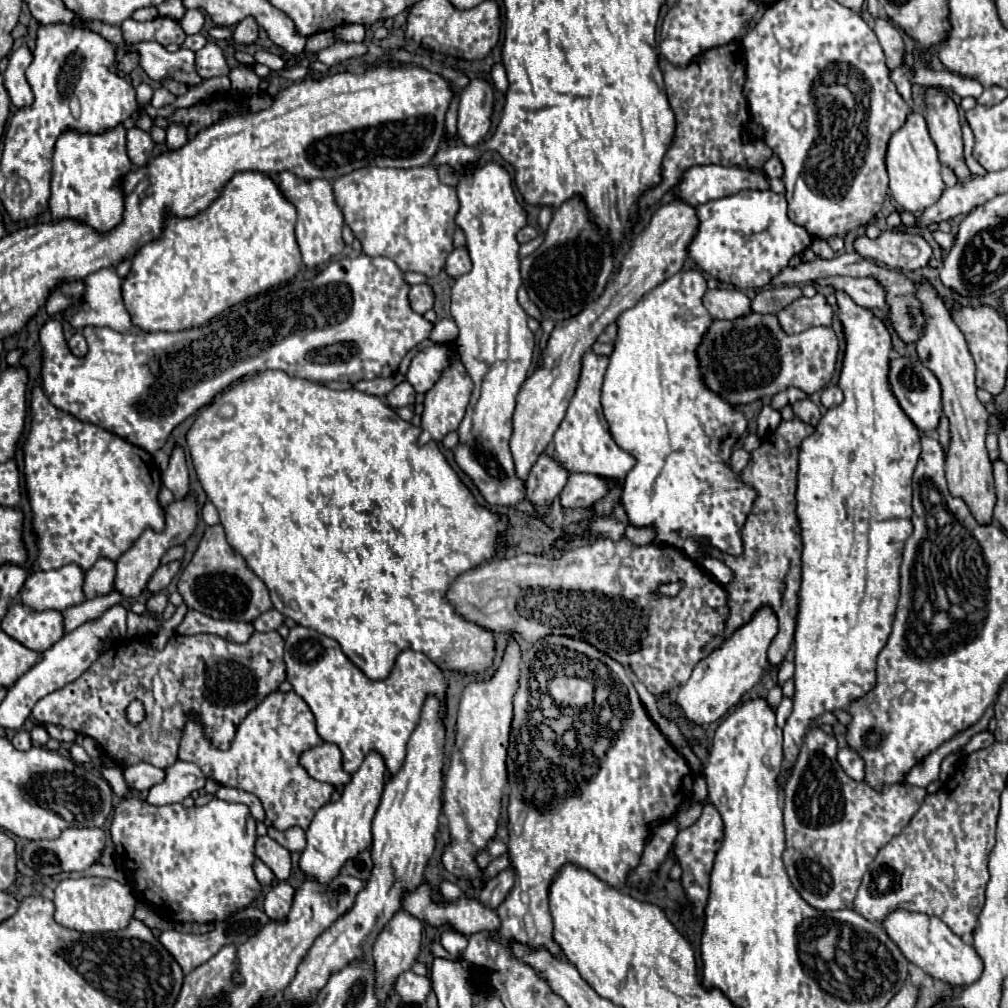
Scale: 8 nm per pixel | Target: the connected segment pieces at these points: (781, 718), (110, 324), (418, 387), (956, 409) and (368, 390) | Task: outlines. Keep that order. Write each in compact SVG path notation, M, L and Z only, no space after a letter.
M785 696L785 698L781 700L781 704L777 706L777 726L783 728L789 716L791 716L791 698Z
M103 268L97 270L93 274L89 274L87 278L83 278L85 284L85 292L83 292L83 300L65 308L63 316L65 320L75 328L75 330L83 330L85 326L99 326L99 328L111 328L115 332L127 332L131 330L131 318L123 306L123 298L121 298L121 278L117 276L115 268Z
M433 344L415 354L407 372L407 380L415 392L425 394L435 386L435 378L439 378L439 370L447 366L447 358L451 358L451 354L453 348L447 344Z
M929 284L919 286L919 298L925 306L927 326L925 336L917 342L919 360L939 378L943 388L943 414L949 420L949 434L951 442L947 448L947 462L945 462L945 476L949 484L949 492L959 496L967 502L973 516L979 524L989 524L993 518L995 506L995 490L993 490L993 472L991 472L991 458L985 448L985 434L987 434L987 410L977 398L975 386L975 362L967 348L965 336L951 320L943 300Z
M395 374L391 378L375 378L375 380L365 380L365 382L357 382L355 388L365 392L365 394L373 394L379 398L385 398L401 380L405 380L403 374Z

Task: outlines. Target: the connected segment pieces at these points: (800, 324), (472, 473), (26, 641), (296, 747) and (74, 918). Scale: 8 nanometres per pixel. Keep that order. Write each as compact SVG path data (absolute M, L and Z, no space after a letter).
M815 294L813 298L801 296L789 308L781 310L777 318L785 334L797 334L811 326L831 326L833 308L827 304L823 294Z
M487 164L483 168L463 172L457 184L457 194L459 194L461 208L455 216L455 222L457 226L463 228L467 236L467 250L469 250L473 268L471 272L459 276L451 288L451 314L459 326L457 352L461 356L463 366L467 368L467 374L475 382L475 388L467 406L467 414L457 430L459 444L455 448L455 462L471 478L471 482L477 486L479 494L485 498L487 504L515 506L521 500L525 500L525 488L523 488L523 482L519 482L519 478L515 476L513 458L509 450L511 416L517 406L517 394L523 382L527 380L527 372L531 368L533 348L535 348L533 332L527 328L529 316L517 302L521 276L519 276L519 256L517 256L519 242L515 240L515 234L525 226L527 216L515 198L509 172L499 164Z
M23 604L7 610L1 630L35 652L49 650L63 636L63 616L57 610L33 612Z
M271 692L237 726L229 750L215 748L205 734L201 716L191 712L183 728L179 760L197 764L207 778L213 778L221 786L231 786L255 794L261 800L269 822L277 830L287 830L291 826L307 830L315 812L331 800L335 790L331 784L317 782L299 766L299 754L321 742L323 740L315 732L313 712L305 700L295 692Z
M83 876L83 878L67 878L61 880L55 888L55 920L71 930L79 932L109 932L121 930L129 924L137 894L129 884L121 884L111 878L97 878L97 876Z

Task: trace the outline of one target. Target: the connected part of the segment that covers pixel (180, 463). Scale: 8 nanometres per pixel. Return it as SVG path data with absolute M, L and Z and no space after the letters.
M175 448L171 454L169 468L163 474L163 484L173 492L175 500L183 500L189 494L189 474L185 466L185 454L181 448Z

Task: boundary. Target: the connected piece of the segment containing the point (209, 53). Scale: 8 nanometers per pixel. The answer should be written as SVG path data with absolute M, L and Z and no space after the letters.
M209 42L205 48L195 52L195 70L201 78L229 74L229 66L225 62L223 50L215 42Z

